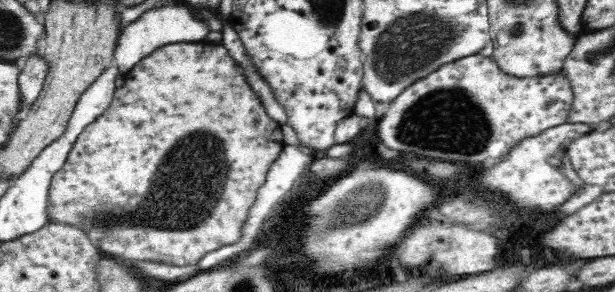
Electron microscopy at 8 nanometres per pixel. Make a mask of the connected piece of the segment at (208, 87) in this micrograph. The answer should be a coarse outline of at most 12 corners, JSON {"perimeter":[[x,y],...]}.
{"perimeter":[[166,44],[50,179],[112,259],[239,239],[284,145],[222,44]]}

